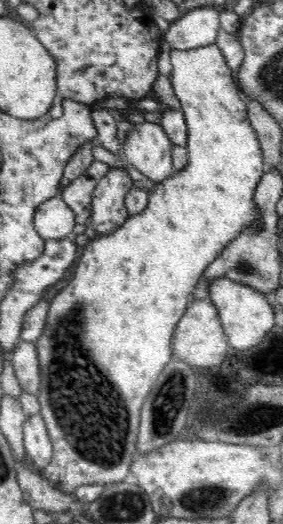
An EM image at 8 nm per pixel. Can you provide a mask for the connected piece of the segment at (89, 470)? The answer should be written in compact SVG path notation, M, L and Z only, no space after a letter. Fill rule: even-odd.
M217 43L198 49L172 51L170 57L172 63L170 82L177 99L181 102L181 110L184 113L188 127L188 139L185 145L187 148L186 166L179 171L174 171L163 181L156 183L147 207L143 209L142 213L129 216L119 229L115 229L113 233L97 235L95 239L90 240L81 249L81 259L77 261L77 265L73 269L73 276L69 279L67 285L51 300L43 333L39 335L35 343L42 379L38 393L39 404L41 404L40 415L46 424L52 444L52 461L43 470L43 475L49 481L53 481L62 492L68 494L74 492L81 485L107 485L121 482L131 472L134 457L137 455L136 442L139 436L141 407L143 407L143 403L145 403L145 399L147 399L147 395L149 395L149 391L153 387L153 375L159 375L161 369L171 361L173 331L175 331L179 319L183 317L189 301L192 301L192 293L195 287L202 279L207 265L221 255L225 245L233 237L237 237L243 229L247 229L251 225L257 225L259 219L261 219L261 214L259 214L259 210L255 206L255 193L259 179L263 175L265 163L263 163L263 152L261 152L259 136L257 136L255 128L251 126L251 122L247 118L246 100L243 100L239 95L241 91L237 89L235 79L233 79L235 71L227 65Z

